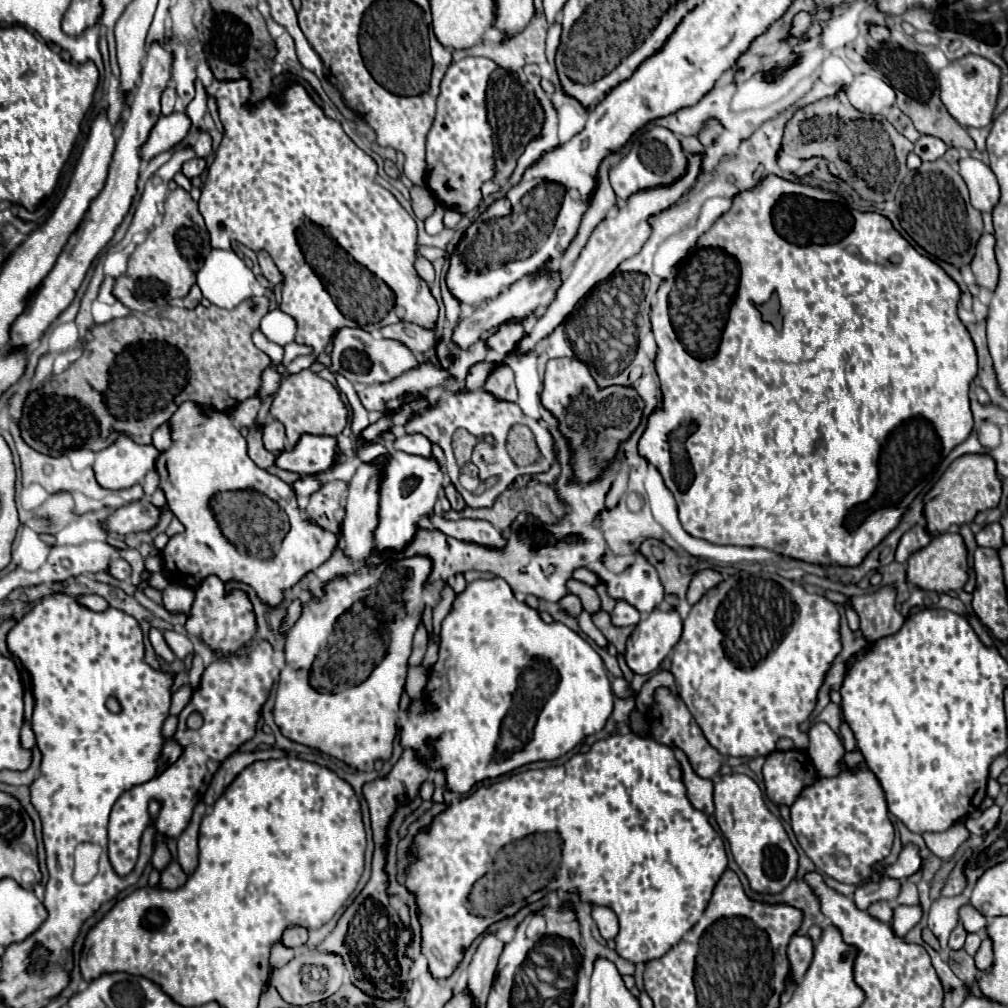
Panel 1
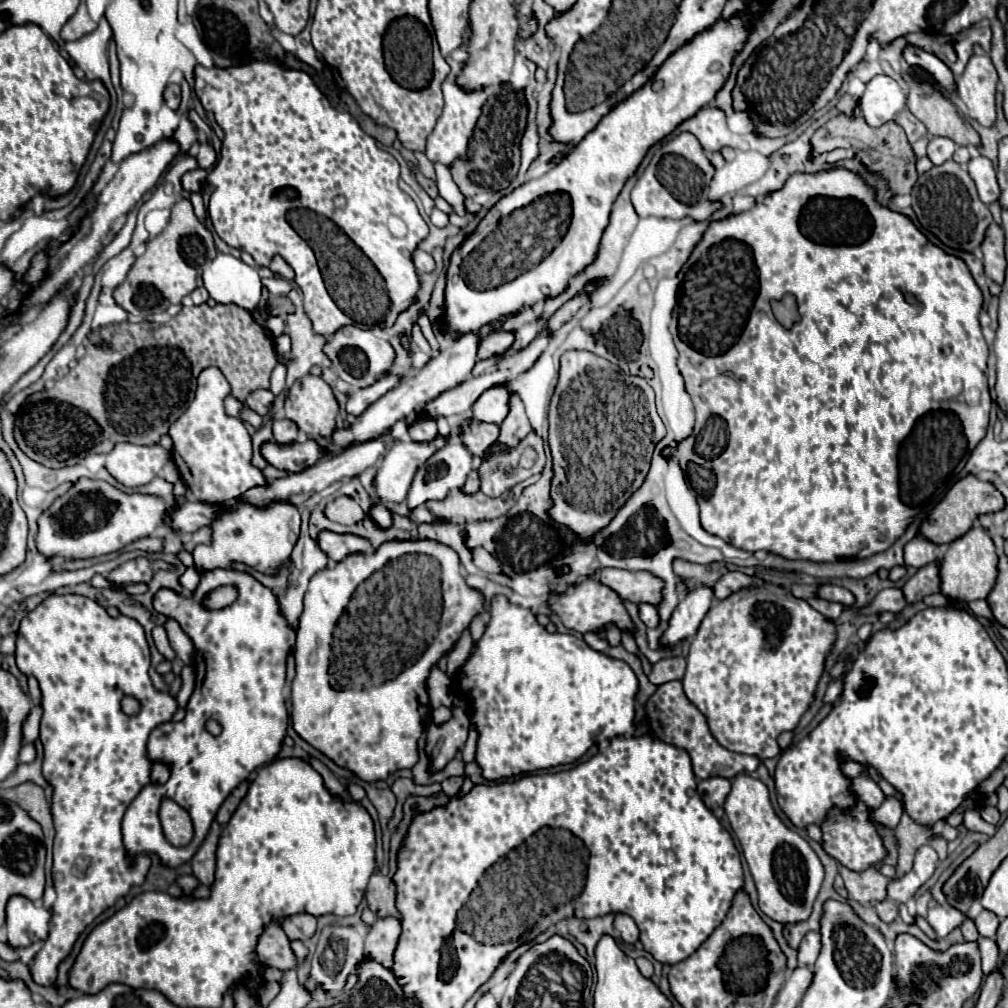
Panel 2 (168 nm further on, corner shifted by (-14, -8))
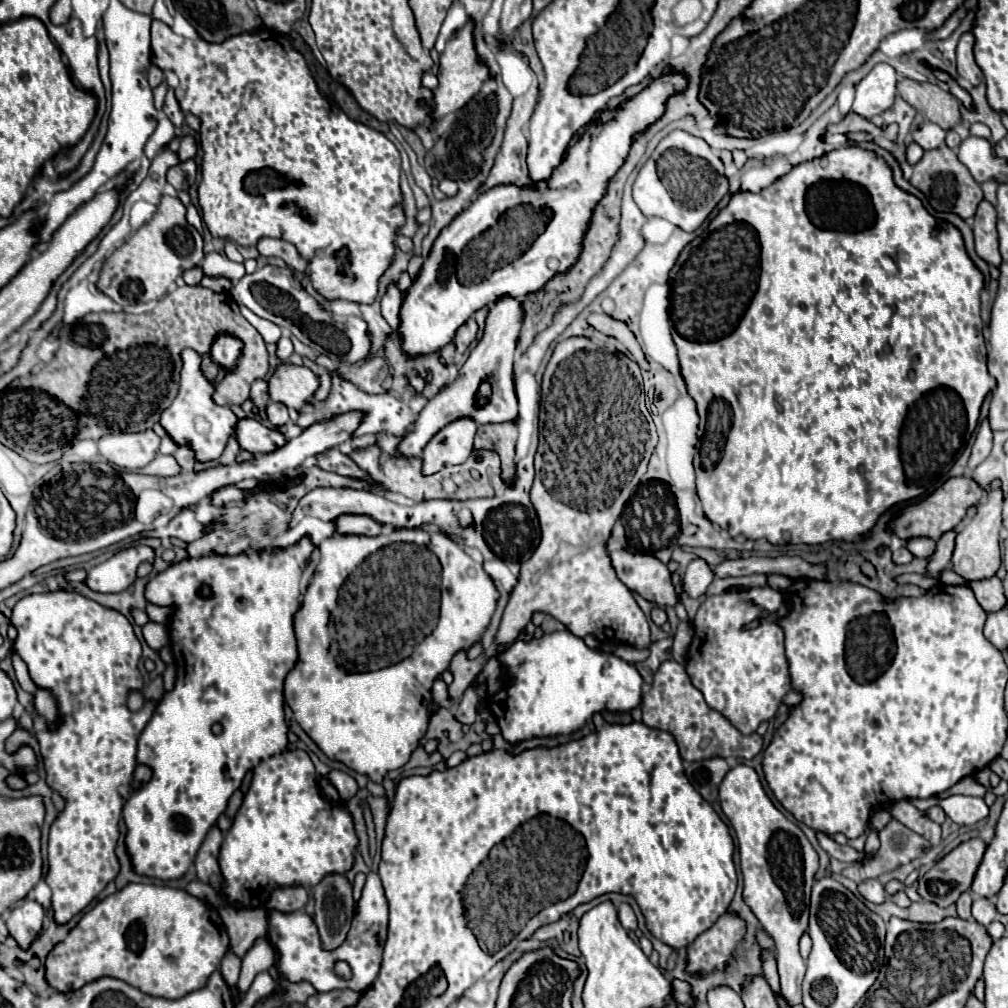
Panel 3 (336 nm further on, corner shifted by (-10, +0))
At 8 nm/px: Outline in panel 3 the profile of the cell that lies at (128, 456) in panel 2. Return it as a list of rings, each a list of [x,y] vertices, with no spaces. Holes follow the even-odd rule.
[[[153,429],[143,433],[119,433],[99,439],[99,453],[113,465],[125,471],[145,467],[159,451],[159,437]]]

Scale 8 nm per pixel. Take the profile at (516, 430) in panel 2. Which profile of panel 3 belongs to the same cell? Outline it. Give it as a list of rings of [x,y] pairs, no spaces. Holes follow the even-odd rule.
[[[499,423],[499,425],[479,425],[475,435],[477,449],[491,449],[503,457],[503,483],[511,485],[515,481],[515,441],[517,425]]]

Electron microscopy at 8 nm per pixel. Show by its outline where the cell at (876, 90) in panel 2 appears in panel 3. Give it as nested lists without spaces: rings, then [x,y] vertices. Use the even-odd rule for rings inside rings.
[[[877,63],[857,85],[853,111],[865,119],[873,119],[893,105],[897,73],[887,63]]]

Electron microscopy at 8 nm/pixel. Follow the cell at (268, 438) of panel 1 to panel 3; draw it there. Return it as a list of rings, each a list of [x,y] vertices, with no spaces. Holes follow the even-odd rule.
[[[271,401],[271,403],[267,405],[265,413],[267,413],[269,423],[275,425],[275,427],[277,427],[277,425],[285,425],[285,423],[289,423],[289,413],[287,413],[287,407],[285,407],[285,405],[279,405],[279,403]]]

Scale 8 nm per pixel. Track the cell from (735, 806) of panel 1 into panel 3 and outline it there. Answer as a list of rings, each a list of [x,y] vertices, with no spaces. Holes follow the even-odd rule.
[[[733,767],[719,785],[719,801],[739,841],[743,901],[775,941],[781,991],[793,1007],[795,1003],[801,1003],[805,963],[799,955],[799,939],[807,931],[809,895],[815,871],[819,867],[819,857],[805,833],[771,803],[753,767]]]

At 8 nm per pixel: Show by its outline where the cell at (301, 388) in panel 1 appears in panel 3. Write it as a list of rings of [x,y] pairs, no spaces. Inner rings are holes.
[[[279,363],[275,367],[275,373],[267,379],[267,385],[271,401],[279,401],[295,411],[301,411],[305,407],[305,401],[313,397],[319,381],[317,375],[305,365]]]

